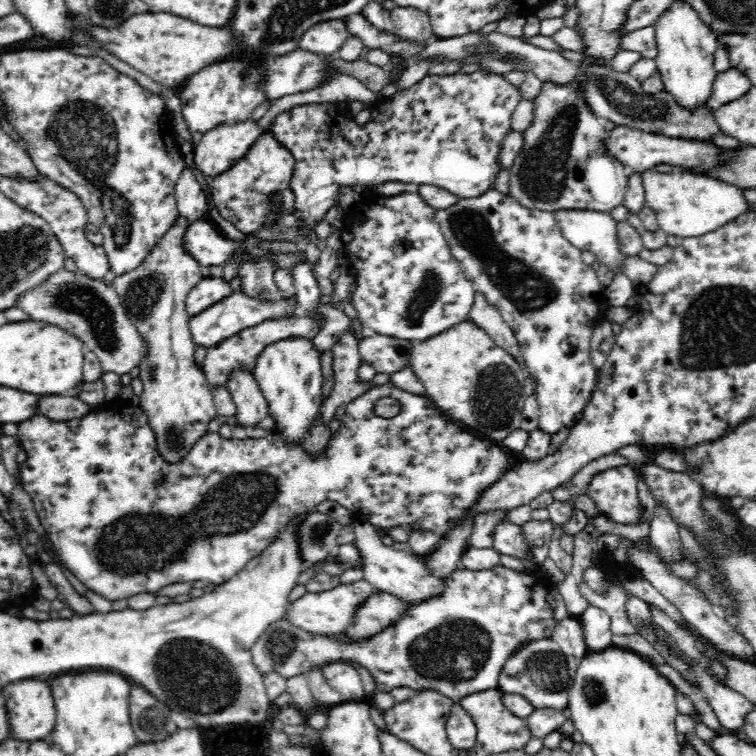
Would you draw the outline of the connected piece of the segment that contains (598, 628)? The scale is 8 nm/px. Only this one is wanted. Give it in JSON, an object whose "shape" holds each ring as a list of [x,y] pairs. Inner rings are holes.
{"shape":[[[588,604],[588,608],[578,617],[583,628],[586,646],[591,651],[602,651],[614,646],[610,631],[610,616],[598,607]]]}

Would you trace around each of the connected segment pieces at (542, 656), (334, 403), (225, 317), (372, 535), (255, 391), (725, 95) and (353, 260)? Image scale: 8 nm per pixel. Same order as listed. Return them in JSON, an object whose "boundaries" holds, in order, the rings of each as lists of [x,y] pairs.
{"boundaries":[[[[551,638],[535,640],[518,648],[505,662],[498,678],[498,689],[504,693],[520,694],[532,703],[535,710],[553,708],[566,711],[569,690],[580,666],[580,659],[565,655]]],[[[350,332],[343,333],[331,348],[333,353],[332,394],[321,405],[322,421],[328,426],[335,418],[336,410],[347,406],[367,390],[389,383],[390,374],[376,373],[370,381],[358,380],[358,369],[362,364],[359,340]]],[[[242,291],[233,292],[230,296],[220,299],[216,304],[205,308],[200,314],[193,316],[189,322],[192,341],[196,347],[210,348],[219,342],[238,334],[241,330],[256,326],[270,319],[289,317],[301,312],[296,298],[278,298],[278,300],[258,300],[246,296]]],[[[369,523],[353,524],[355,540],[360,558],[363,564],[364,579],[366,579],[376,591],[386,591],[394,594],[406,603],[414,602],[414,604],[438,596],[444,588],[445,580],[436,578],[426,568],[425,563],[414,552],[400,551],[391,546],[382,543],[382,539],[378,536],[378,528]]],[[[232,370],[227,388],[236,406],[236,420],[242,427],[252,430],[269,416],[268,401],[249,370]]],[[[731,66],[726,72],[716,75],[710,98],[706,103],[713,109],[720,108],[722,104],[744,96],[750,87],[750,79],[742,71]]],[[[402,192],[396,196],[372,195],[345,212],[343,229],[351,232],[353,237],[343,246],[341,253],[357,283],[351,302],[366,333],[418,342],[468,320],[476,290],[473,282],[463,274],[462,265],[452,255],[434,212],[436,209],[430,207],[418,192]]]]}

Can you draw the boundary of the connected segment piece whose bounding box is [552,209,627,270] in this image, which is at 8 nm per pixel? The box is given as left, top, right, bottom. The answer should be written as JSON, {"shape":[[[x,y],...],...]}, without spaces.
{"shape":[[[571,209],[556,210],[552,213],[568,242],[582,252],[593,252],[600,264],[606,264],[613,270],[627,257],[620,250],[617,222],[610,213]]]}

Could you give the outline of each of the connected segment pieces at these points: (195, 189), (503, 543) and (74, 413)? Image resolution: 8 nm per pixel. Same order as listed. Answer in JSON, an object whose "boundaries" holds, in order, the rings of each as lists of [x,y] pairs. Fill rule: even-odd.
{"boundaries":[[[[190,167],[182,170],[182,174],[177,180],[175,201],[179,216],[185,216],[190,223],[206,218],[207,197]]],[[[504,520],[496,526],[493,536],[493,548],[500,554],[509,554],[516,558],[530,560],[529,546],[521,526]]],[[[44,396],[38,402],[38,415],[43,415],[49,420],[60,422],[60,420],[78,420],[82,416],[88,416],[94,412],[94,406],[88,405],[77,397],[64,396]]]]}

